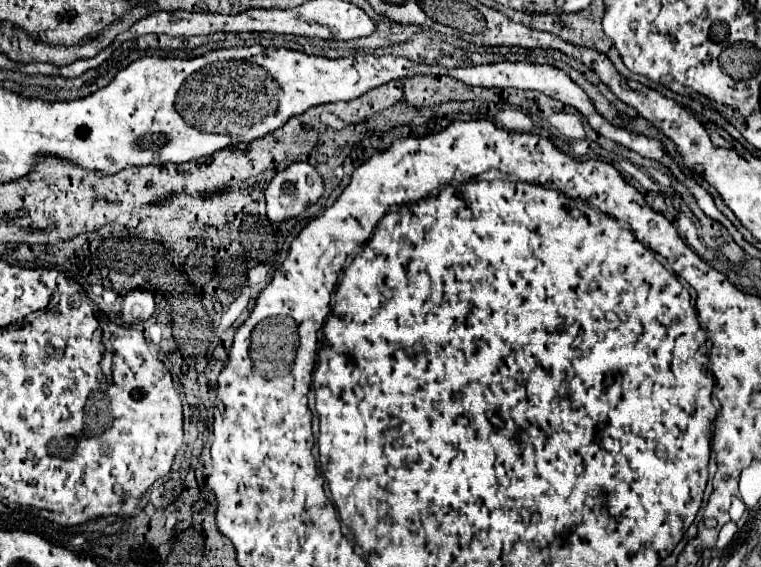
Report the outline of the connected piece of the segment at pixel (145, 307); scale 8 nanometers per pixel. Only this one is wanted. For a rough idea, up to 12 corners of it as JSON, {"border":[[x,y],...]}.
{"border":[[133,290],[123,300],[123,320],[147,320],[155,296]]}

